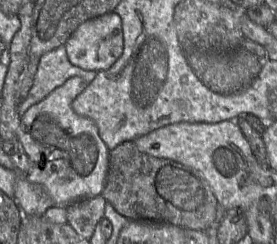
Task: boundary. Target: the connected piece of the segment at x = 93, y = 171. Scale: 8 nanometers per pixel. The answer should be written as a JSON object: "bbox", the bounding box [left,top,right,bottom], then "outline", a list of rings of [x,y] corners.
{"bbox":[18,76,110,206],"outline":[[[79,76],[71,77],[21,116],[18,140],[29,158],[28,169],[21,174],[29,182],[42,185],[53,200],[54,206],[68,206],[81,199],[102,195],[105,188],[110,150],[101,139],[96,123],[88,117],[76,114],[72,108],[73,100],[88,84]]]}

